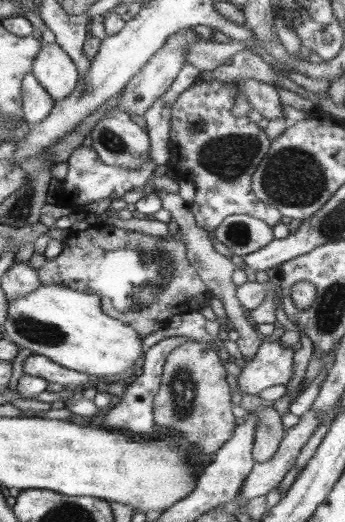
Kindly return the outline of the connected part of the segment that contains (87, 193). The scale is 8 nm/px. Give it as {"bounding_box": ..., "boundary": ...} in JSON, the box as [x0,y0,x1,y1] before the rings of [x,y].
{"bounding_box":[55,145,157,212],"boundary":[[[80,145],[75,148],[68,157],[68,173],[61,180],[61,189],[55,199],[55,204],[66,206],[73,212],[84,211],[84,207],[90,202],[98,202],[104,198],[121,198],[137,188],[142,190],[152,176],[152,171],[157,165],[151,158],[138,168],[124,168],[122,166],[110,166],[99,158],[93,147]]]}

